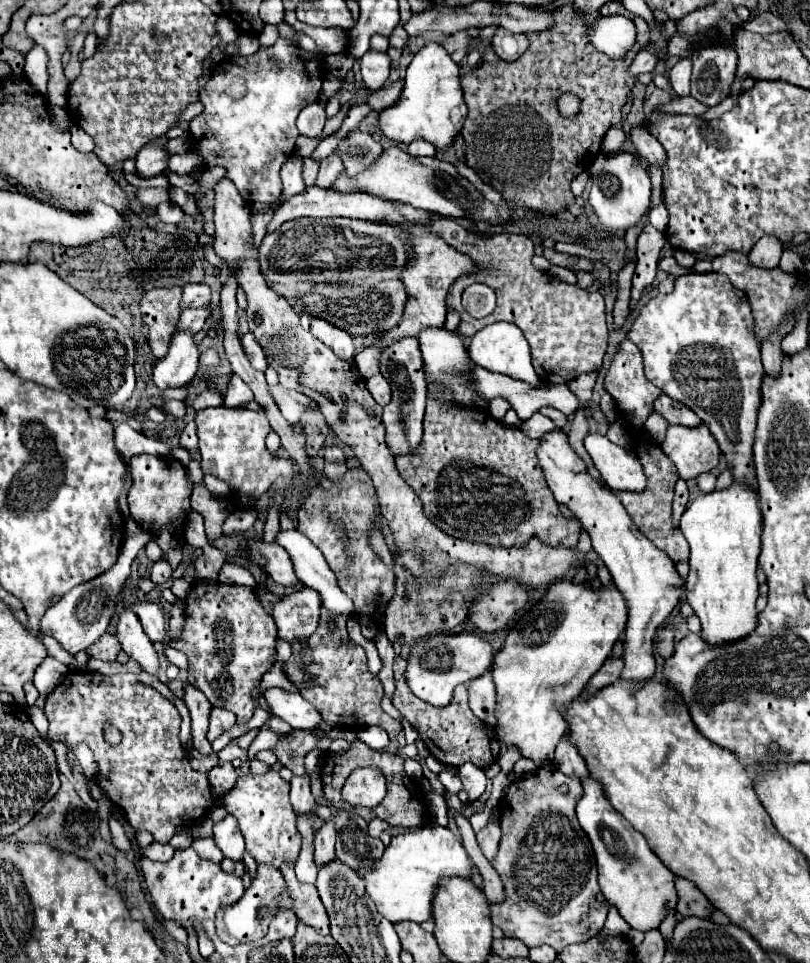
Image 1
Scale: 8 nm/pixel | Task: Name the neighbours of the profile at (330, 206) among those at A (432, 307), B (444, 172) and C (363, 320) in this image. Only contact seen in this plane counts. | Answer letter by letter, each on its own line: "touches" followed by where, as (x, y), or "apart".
A: touches (414, 222)
B: touches (382, 198)
C: touches (334, 216)

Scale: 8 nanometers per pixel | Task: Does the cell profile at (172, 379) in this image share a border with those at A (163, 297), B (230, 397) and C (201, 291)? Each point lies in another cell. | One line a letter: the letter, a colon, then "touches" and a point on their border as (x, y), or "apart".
A: touches (168, 346)
B: apart
C: apart

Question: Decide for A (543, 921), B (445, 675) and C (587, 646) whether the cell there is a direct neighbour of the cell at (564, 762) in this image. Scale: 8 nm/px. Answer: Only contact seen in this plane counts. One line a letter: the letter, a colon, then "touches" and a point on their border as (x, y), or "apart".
A: touches (564, 773)
B: apart
C: touches (556, 745)

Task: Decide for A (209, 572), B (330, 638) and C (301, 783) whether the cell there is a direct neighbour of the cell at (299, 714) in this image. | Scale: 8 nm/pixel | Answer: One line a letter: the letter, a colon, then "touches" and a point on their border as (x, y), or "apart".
A: apart
B: touches (313, 705)
C: apart

